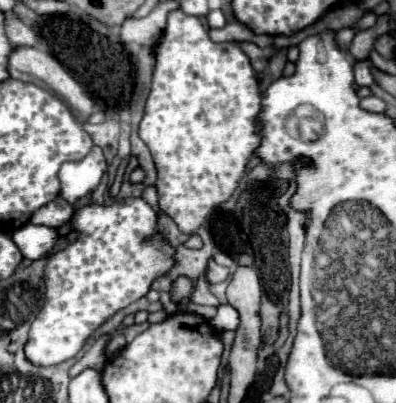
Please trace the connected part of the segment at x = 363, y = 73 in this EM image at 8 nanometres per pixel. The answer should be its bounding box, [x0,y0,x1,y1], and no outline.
[354,60,374,86]

